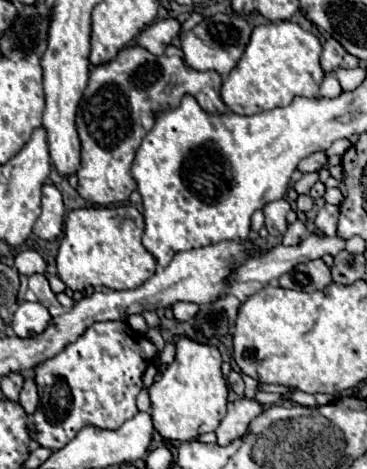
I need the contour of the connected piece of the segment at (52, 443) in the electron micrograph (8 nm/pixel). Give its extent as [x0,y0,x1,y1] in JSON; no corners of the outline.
[34,321,156,449]

